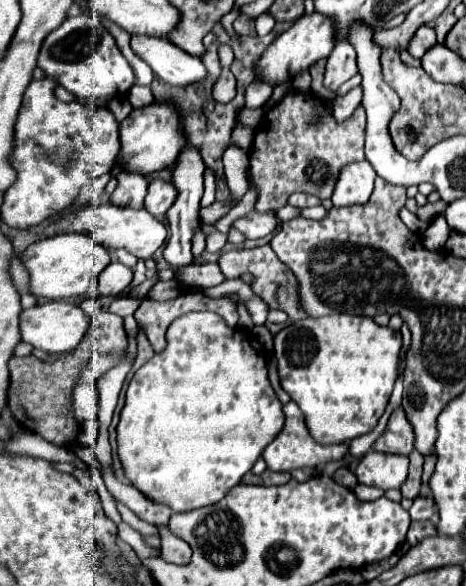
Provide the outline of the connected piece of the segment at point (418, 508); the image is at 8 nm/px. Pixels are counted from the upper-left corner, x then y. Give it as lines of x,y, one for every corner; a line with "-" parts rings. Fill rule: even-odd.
417,497
409,509
411,519
431,519
437,515
435,511
435,501
431,497

